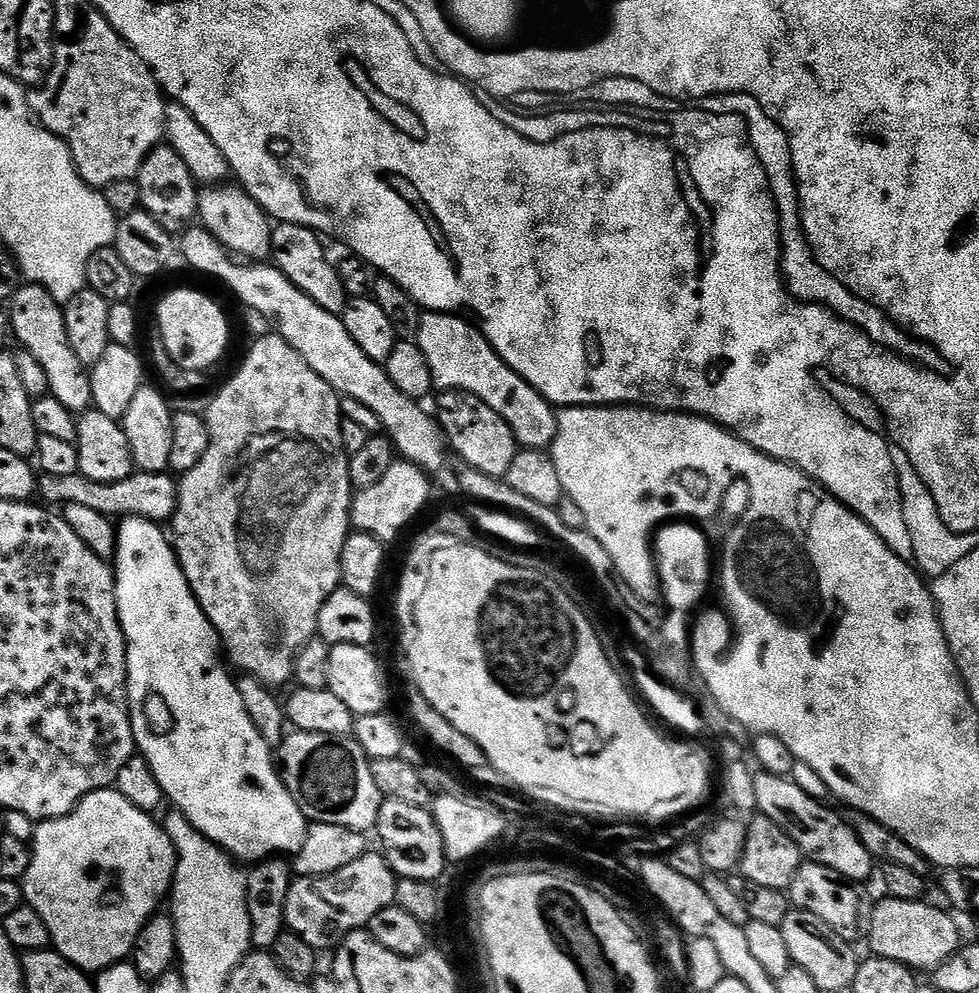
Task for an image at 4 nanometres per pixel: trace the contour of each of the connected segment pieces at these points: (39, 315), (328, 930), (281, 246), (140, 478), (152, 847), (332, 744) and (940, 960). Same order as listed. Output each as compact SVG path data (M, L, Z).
M21 283L20 289L10 301L10 332L14 340L20 343L19 347L23 351L34 354L38 366L42 366L42 370L46 370L49 393L54 398L58 398L58 402L62 402L62 406L66 406L66 410L83 414L93 407L92 373L80 361L78 354L74 354L74 350L70 346L70 338L66 338L66 318L61 301L53 298L41 284Z
M362 855L354 862L350 862L350 866L342 866L342 870L329 876L296 876L290 886L290 894L286 894L284 922L287 931L298 934L312 948L332 950L341 944L349 932L367 929L370 918L374 918L374 914L378 914L378 910L393 907L396 902L398 877L383 855L372 855Z
M280 222L272 230L271 259L275 267L279 268L282 274L286 274L286 278L290 278L290 282L294 282L298 290L302 290L302 294L314 298L314 302L318 302L322 310L340 316L348 307L350 297L346 294L340 276L336 272L336 264L328 261L328 252L324 249L323 242L325 243L311 228L301 224Z
M133 471L131 476L118 482L94 482L94 478L74 474L41 475L38 480L38 496L45 505L63 506L77 504L86 506L98 514L109 518L127 518L137 516L153 520L158 525L171 521L180 505L179 483L168 472Z
M102 788L99 792L91 792L76 805L70 814L59 816L57 820L41 820L35 825L34 835L30 841L32 861L23 878L24 899L27 907L38 910L42 914L42 922L46 922L46 930L50 930L51 947L60 952L74 966L83 968L89 974L99 974L112 964L127 961L132 955L132 947L136 944L138 934L146 921L157 915L160 899L169 895L172 887L172 877L176 875L176 851L172 839L159 823L156 824L149 813L138 810L121 792L112 788Z
M289 731L284 741L278 745L278 771L284 785L298 802L302 814L310 822L346 826L350 830L365 834L375 829L376 819L380 816L382 797L378 790L378 782L374 782L372 761L354 738Z
M877 899L872 909L871 955L890 958L894 962L902 962L910 969L928 974L960 951L960 928L956 925L957 917L951 911L943 912L924 900L883 899Z

